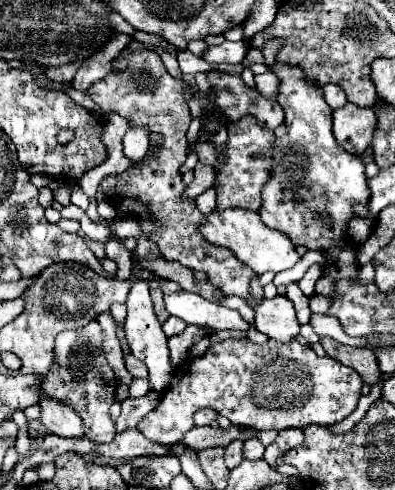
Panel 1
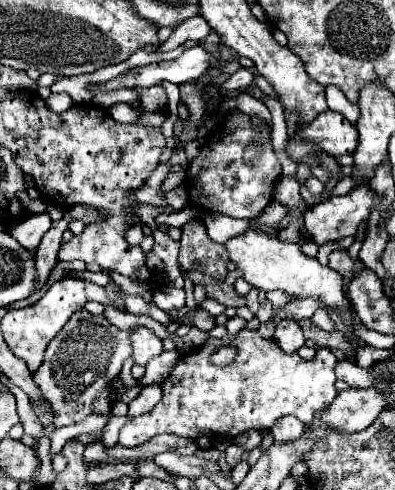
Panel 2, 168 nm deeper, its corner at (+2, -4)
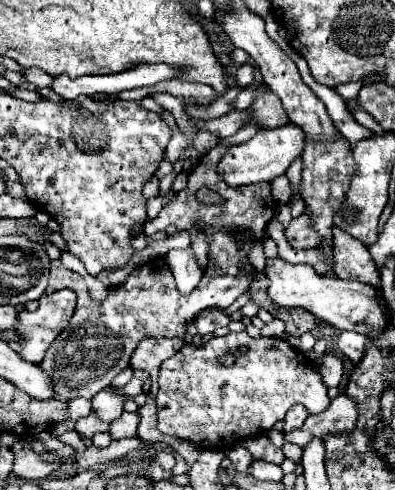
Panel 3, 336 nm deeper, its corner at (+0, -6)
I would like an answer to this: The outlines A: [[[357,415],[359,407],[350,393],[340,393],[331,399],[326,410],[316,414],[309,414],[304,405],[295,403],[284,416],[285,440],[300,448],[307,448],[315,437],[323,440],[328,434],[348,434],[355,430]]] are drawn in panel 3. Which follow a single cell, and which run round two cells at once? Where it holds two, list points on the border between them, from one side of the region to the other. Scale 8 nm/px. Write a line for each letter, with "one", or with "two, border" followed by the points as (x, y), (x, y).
A: two, border (309, 414), (302, 424), (284, 432)

